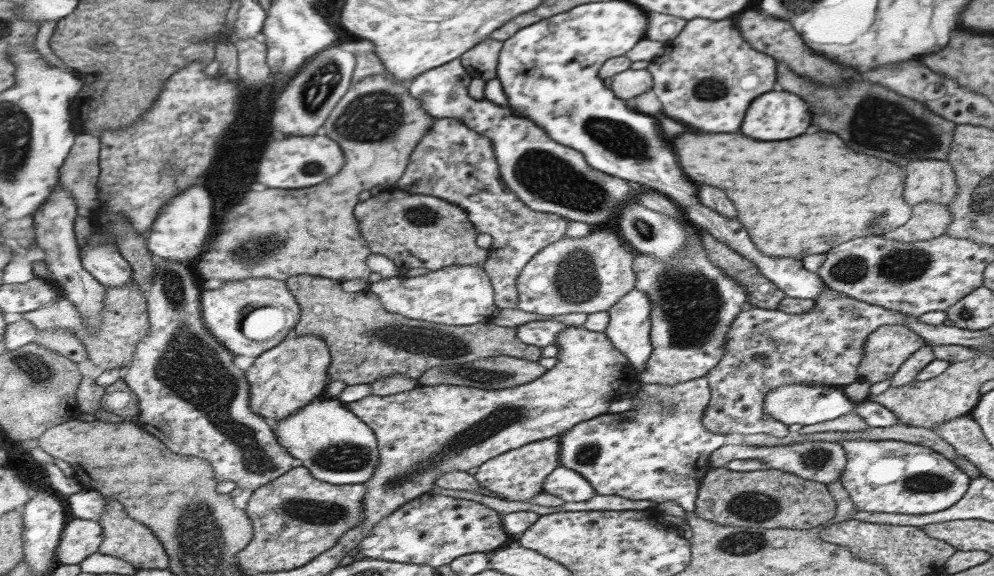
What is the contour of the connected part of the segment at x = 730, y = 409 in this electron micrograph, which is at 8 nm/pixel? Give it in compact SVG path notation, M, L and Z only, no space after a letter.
M831 289L823 291L814 298L811 310L799 315L787 315L785 312L765 310L751 306L735 317L727 331L726 352L722 360L705 374L710 387L710 400L703 412L702 422L706 430L715 434L770 434L778 439L787 436L787 426L763 409L763 400L771 389L782 388L791 383L827 385L843 388L858 380L859 364L863 358L864 344L871 333L881 325L904 324L904 314L882 306L872 305L859 299L847 297Z

